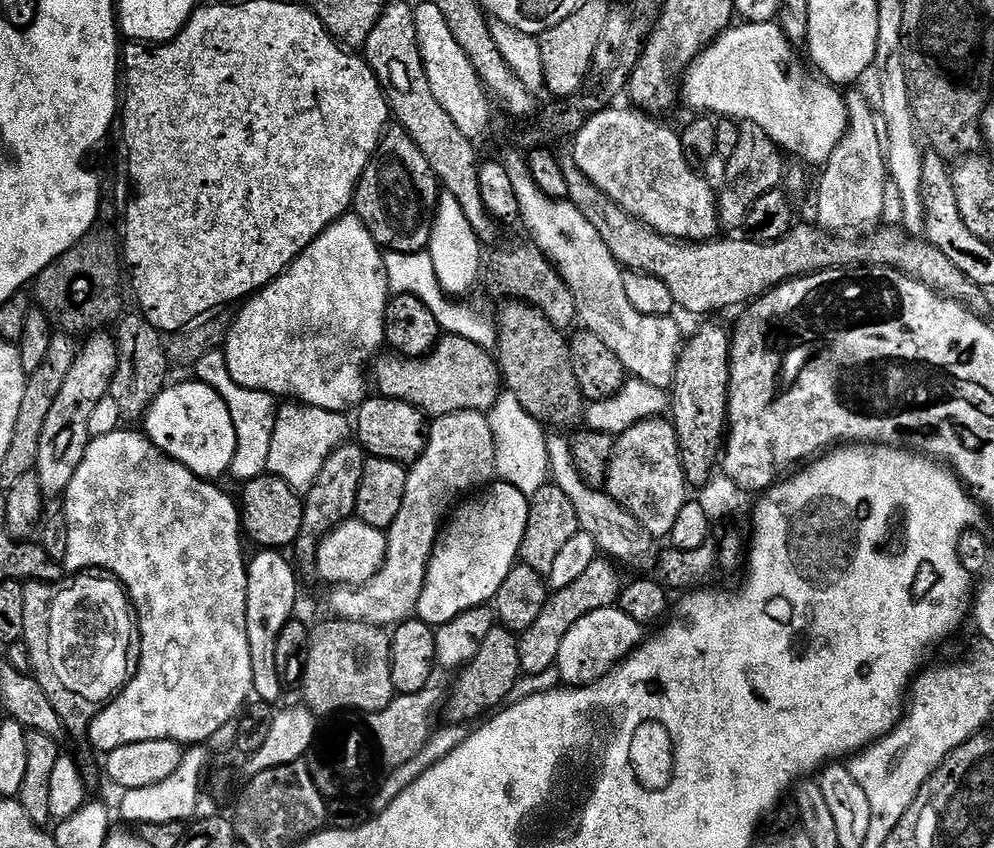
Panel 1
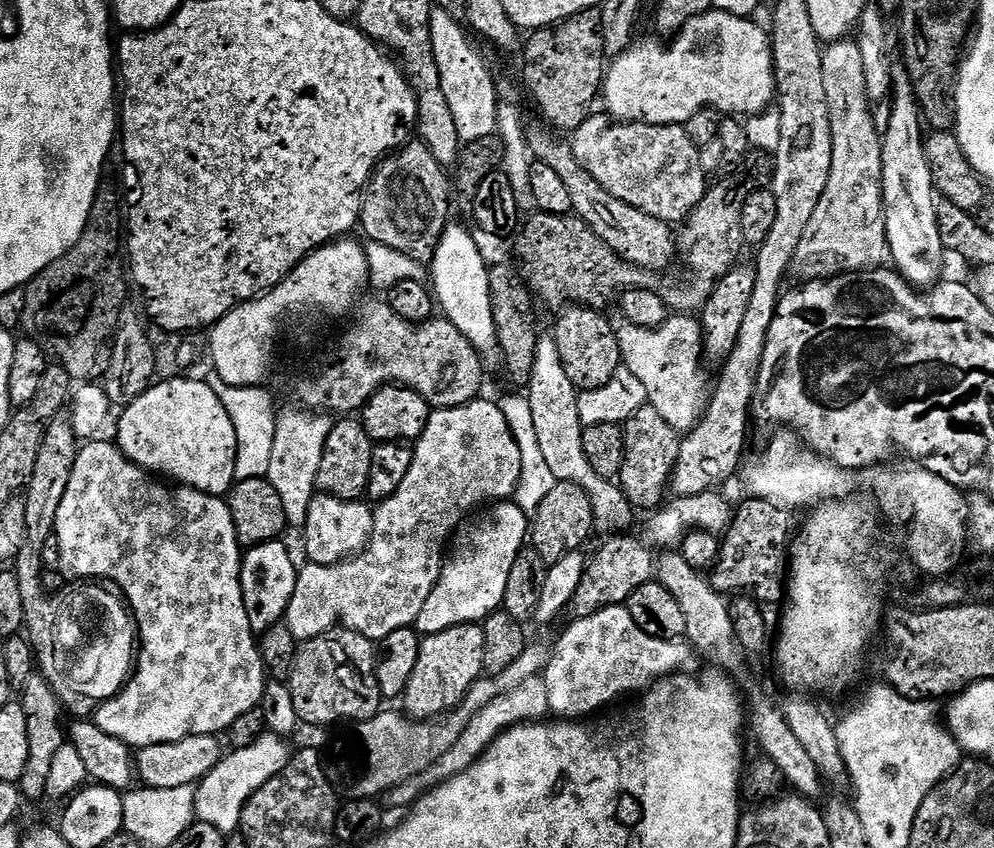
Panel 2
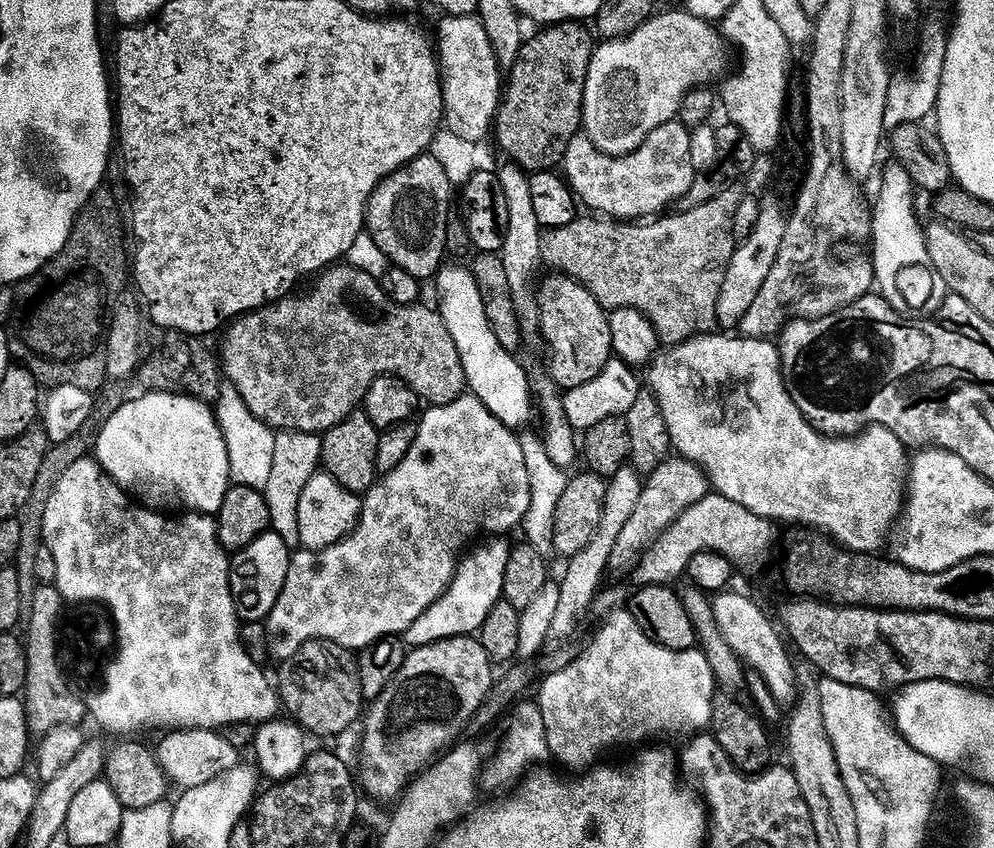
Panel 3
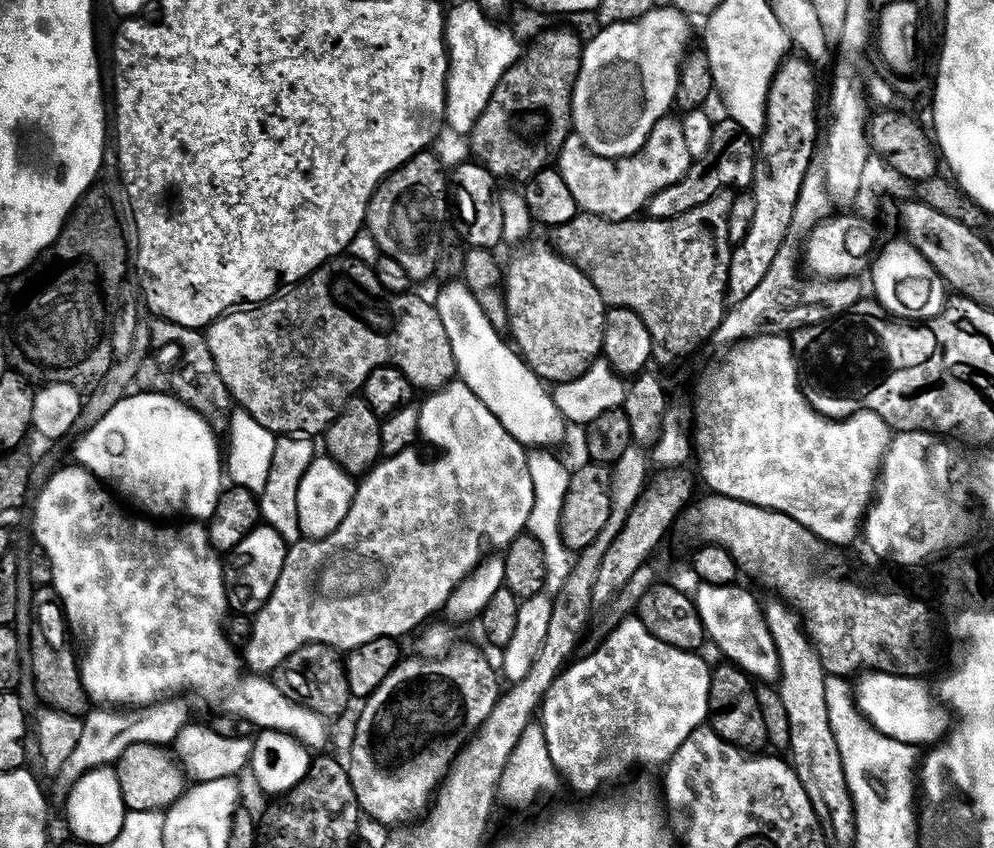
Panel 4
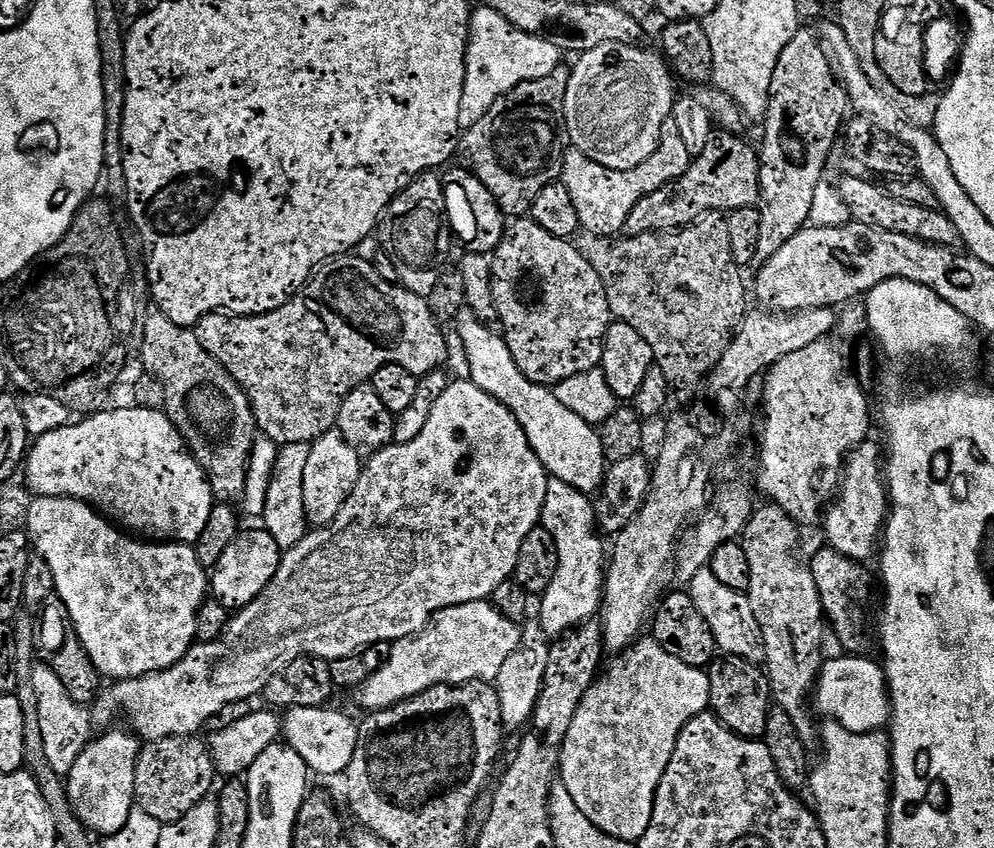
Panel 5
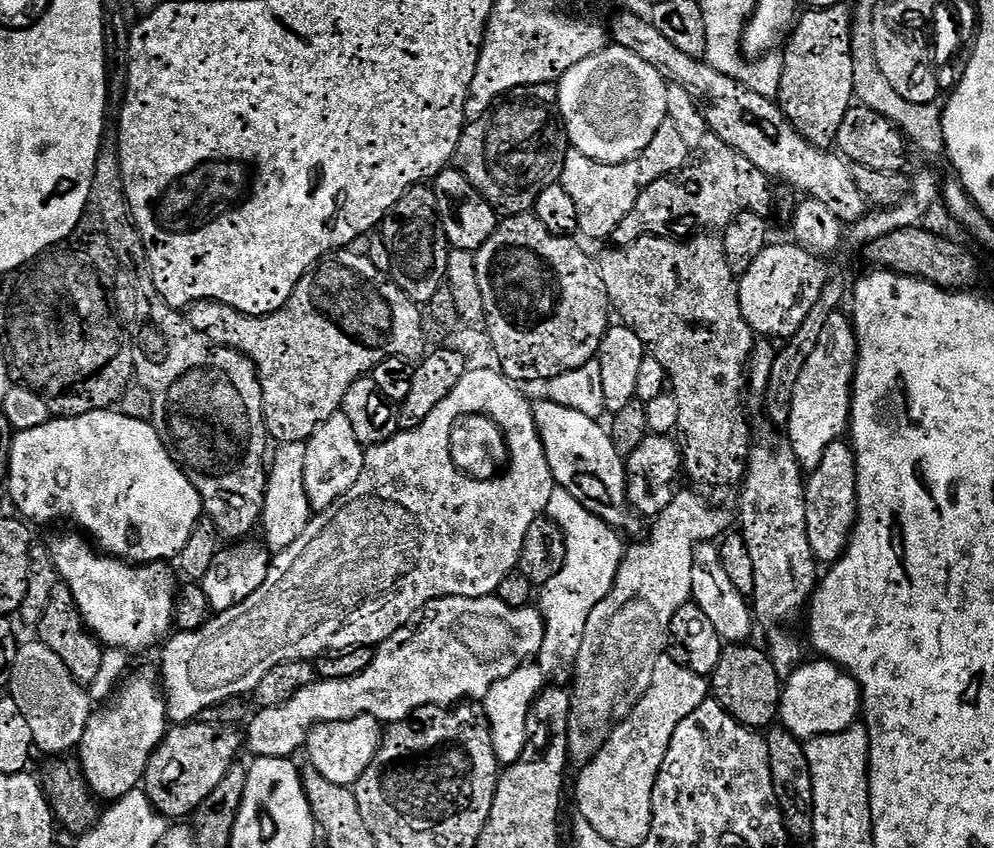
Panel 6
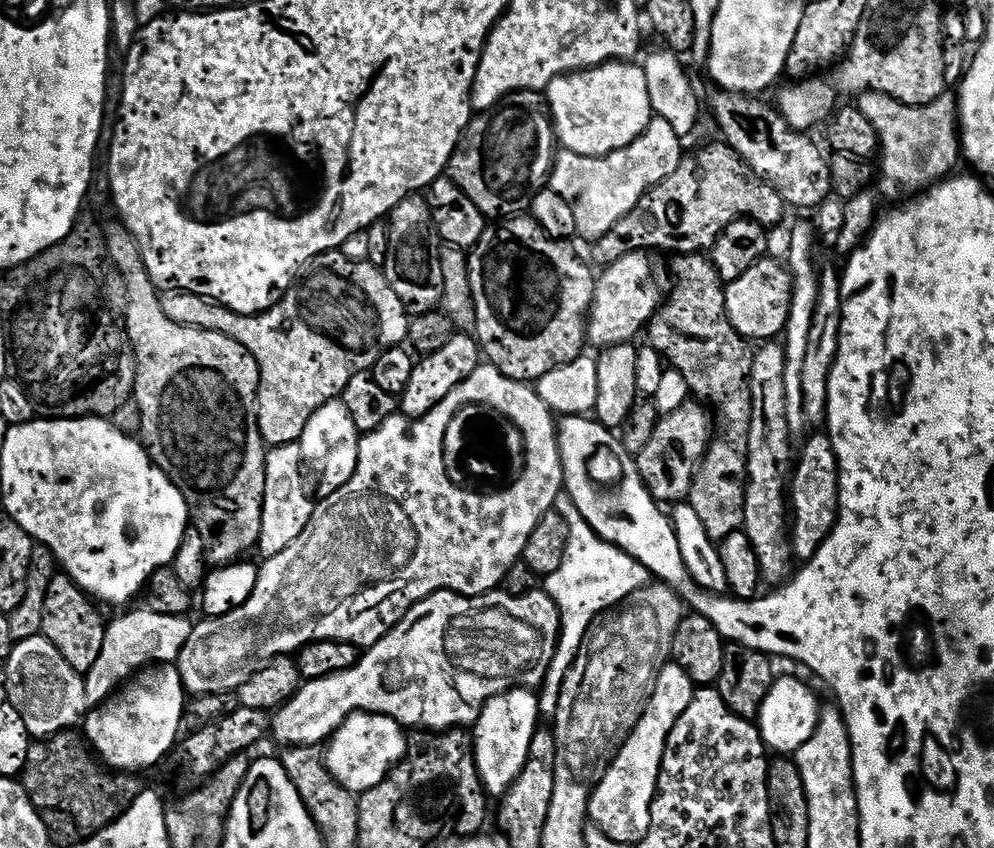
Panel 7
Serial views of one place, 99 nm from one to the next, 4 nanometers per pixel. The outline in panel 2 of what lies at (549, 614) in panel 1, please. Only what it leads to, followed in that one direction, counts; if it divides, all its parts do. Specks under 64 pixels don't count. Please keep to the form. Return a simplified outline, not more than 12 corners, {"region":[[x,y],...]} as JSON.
{"region":[[632,534],[607,540],[585,565],[571,619],[625,605],[651,583],[656,558]]}

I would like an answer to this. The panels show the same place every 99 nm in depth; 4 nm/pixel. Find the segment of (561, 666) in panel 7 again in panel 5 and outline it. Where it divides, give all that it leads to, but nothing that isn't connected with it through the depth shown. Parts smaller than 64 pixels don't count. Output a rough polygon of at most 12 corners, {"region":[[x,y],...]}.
{"region":[[552,478],[542,526],[558,574],[539,597],[545,636],[597,615],[606,544],[587,495]]}

